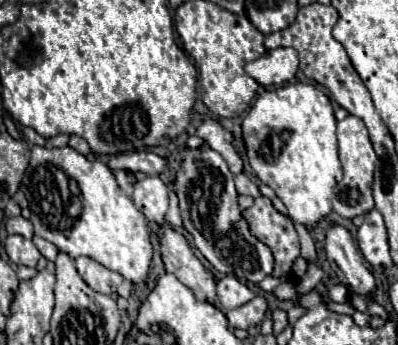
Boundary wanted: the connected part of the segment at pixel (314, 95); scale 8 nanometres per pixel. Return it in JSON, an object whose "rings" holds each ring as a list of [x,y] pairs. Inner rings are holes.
{"rings":[[[289,83],[271,91],[263,91],[255,99],[253,107],[249,109],[249,113],[241,123],[247,161],[253,167],[257,179],[269,185],[287,207],[289,217],[307,229],[315,227],[321,219],[325,219],[331,213],[331,191],[343,175],[337,157],[335,123],[337,121],[333,117],[333,107],[329,97],[317,87],[307,83]]]}

